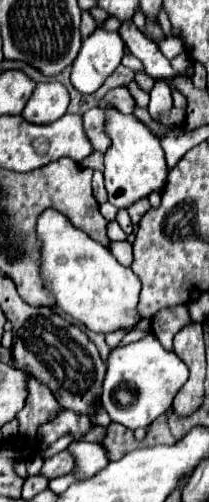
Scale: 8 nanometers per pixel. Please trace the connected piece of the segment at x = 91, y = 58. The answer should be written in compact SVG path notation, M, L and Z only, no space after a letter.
M96 28L82 42L80 54L72 64L72 86L82 94L96 92L102 82L120 66L124 48L126 44L118 32L106 32L102 28Z

